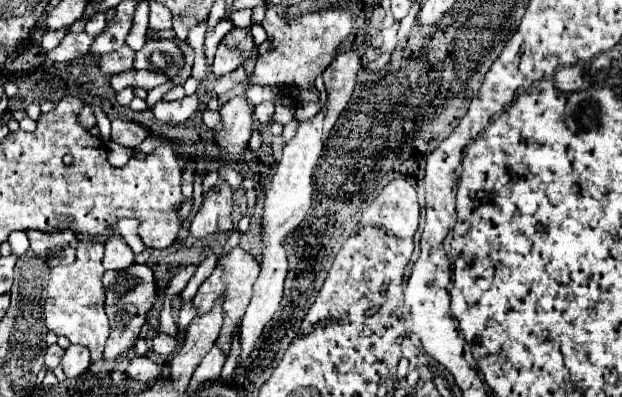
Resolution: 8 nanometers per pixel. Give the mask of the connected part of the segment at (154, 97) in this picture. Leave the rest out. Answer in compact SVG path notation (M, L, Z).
M167 80L165 84L161 84L161 86L157 86L155 90L151 90L149 92L149 96L147 96L147 106L151 108L155 102L159 102L161 100L161 96L165 94L165 92L169 92L173 88L173 84L171 84L171 80Z

